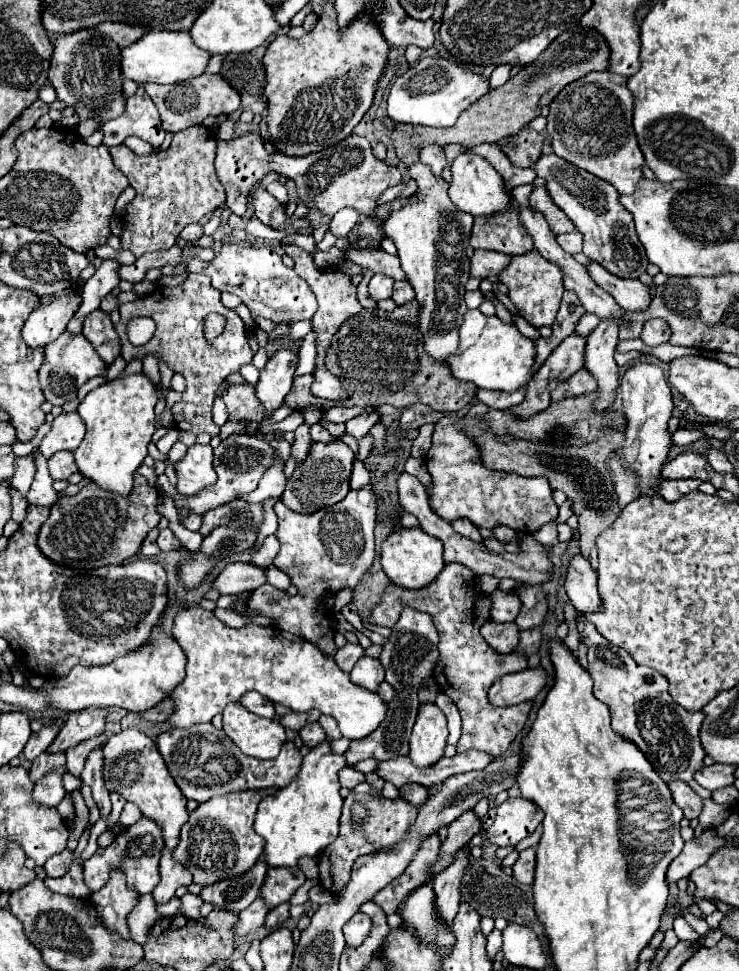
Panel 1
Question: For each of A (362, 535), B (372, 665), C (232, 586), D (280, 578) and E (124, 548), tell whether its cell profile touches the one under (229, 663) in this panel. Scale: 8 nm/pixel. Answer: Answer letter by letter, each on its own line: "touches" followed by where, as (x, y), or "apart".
A: touches (305, 639)
B: touches (360, 684)
C: apart
D: apart
E: apart

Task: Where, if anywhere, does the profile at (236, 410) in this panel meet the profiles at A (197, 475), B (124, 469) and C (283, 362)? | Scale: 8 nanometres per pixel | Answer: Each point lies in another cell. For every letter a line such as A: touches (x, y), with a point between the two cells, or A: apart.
A: apart
B: apart
C: touches (259, 400)

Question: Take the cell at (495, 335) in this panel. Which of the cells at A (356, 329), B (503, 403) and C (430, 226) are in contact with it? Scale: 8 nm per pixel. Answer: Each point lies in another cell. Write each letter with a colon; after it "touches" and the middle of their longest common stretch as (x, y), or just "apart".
A: touches (457, 379)
B: touches (501, 390)
C: touches (458, 335)

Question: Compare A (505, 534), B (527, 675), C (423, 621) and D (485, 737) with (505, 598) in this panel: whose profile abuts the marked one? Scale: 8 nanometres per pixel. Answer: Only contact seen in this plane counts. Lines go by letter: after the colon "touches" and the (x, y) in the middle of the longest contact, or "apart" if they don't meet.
A: apart
B: apart
C: apart
D: touches (490, 607)

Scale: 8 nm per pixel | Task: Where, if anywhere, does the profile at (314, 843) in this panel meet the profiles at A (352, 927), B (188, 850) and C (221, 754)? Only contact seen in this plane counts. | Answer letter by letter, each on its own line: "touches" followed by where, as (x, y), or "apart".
A: apart
B: touches (254, 828)
C: touches (295, 777)

